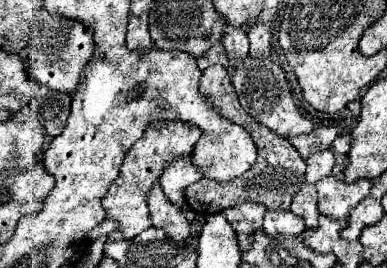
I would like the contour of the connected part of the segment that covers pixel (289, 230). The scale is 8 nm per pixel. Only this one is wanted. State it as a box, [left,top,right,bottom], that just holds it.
[262,209,306,237]

